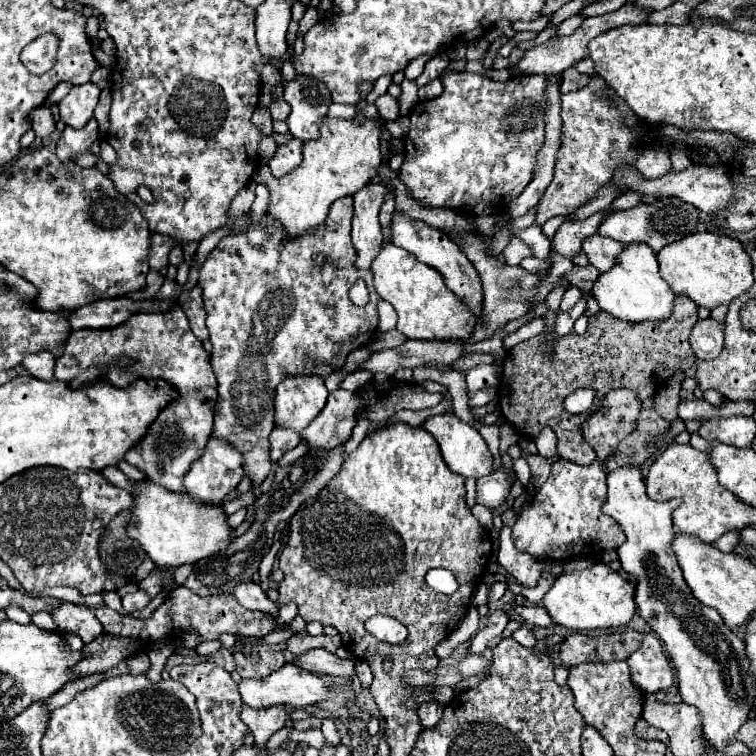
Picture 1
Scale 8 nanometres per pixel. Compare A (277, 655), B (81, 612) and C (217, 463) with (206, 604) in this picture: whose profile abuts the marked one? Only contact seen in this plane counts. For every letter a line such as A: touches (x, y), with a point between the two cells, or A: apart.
A: touches (250, 635)
B: touches (97, 619)
C: apart

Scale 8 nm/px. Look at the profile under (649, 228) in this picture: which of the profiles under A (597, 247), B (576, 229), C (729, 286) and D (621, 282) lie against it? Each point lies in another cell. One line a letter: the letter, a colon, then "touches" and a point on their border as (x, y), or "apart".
A: touches (611, 238)
B: touches (602, 220)
C: touches (678, 240)
D: touches (642, 242)

